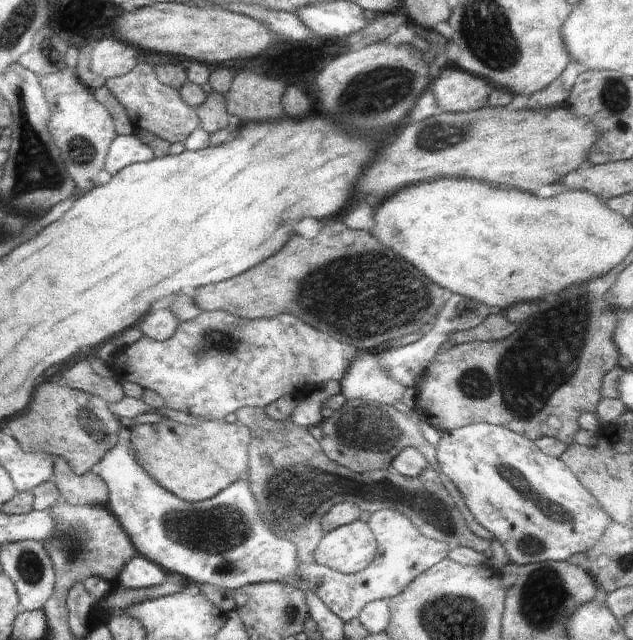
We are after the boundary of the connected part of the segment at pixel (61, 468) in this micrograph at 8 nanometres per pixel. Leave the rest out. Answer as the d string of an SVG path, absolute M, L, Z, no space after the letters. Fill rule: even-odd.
M58 458L58 470L54 470L54 482L59 494L70 505L104 505L108 500L108 488L96 474L76 476L64 458Z

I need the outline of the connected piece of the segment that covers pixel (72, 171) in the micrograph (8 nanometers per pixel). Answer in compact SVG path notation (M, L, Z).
M64 67L61 71L40 77L39 81L51 106L49 133L60 149L68 176L82 193L89 191L98 186L98 178L102 178L102 170L106 170L106 155L117 135L113 118L109 110L94 98L92 89L81 82L77 67Z

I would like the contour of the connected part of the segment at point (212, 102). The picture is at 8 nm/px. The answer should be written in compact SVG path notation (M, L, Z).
M211 92L207 94L206 100L195 108L200 119L200 126L209 134L218 129L241 126L242 120L239 116L231 115L225 107L226 94Z

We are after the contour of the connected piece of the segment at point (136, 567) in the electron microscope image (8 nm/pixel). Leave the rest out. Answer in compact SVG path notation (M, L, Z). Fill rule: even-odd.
M134 556L121 570L117 583L129 589L147 589L165 581L167 572L145 556Z

